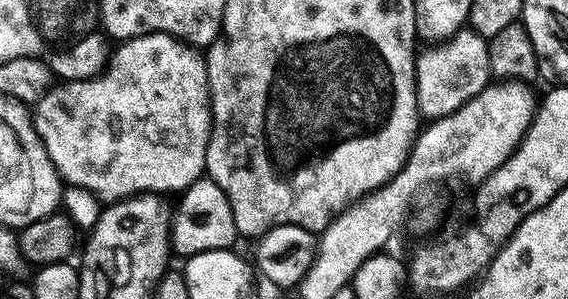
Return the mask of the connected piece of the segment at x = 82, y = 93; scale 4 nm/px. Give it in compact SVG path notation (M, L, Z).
M150 32L147 36L135 36L122 41L112 51L107 67L92 80L68 80L56 83L39 97L33 108L33 123L49 158L55 163L62 179L68 185L84 188L99 197L103 202L118 202L140 194L164 194L163 192L182 193L204 175L207 167L207 143L211 137L211 91L207 85L207 62L198 47L184 44L174 36L163 32Z

